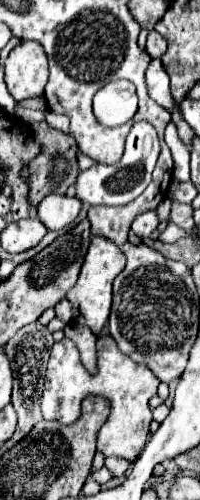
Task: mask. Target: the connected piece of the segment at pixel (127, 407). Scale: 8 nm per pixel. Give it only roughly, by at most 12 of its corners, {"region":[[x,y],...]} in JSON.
{"region":[[97,339],[97,373],[75,343],[51,349],[41,395],[47,421],[73,425],[85,397],[109,399],[97,451],[135,463],[159,379]]}

